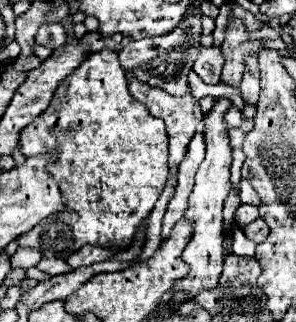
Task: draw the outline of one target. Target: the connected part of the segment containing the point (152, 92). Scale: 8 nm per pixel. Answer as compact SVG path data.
M125 71L125 77L127 77L127 81L129 81L129 93L131 93L131 97L133 97L135 101L143 103L143 105L147 107L147 111L149 111L153 117L159 117L159 119L165 121L165 125L167 125L167 135L169 135L169 169L177 175L179 165L181 165L181 161L183 161L185 155L187 155L187 145L191 143L191 139L193 139L193 135L195 135L195 129L197 129L199 121L203 119L203 111L201 111L201 107L199 107L199 101L191 95L191 89L187 89L187 93L181 95L181 97L173 97L173 95L169 95L169 93L167 93L165 89L161 89L161 87L151 87L151 85L147 85L147 83L143 83L143 81L139 81L139 79L135 79L135 75L129 73L129 71Z

